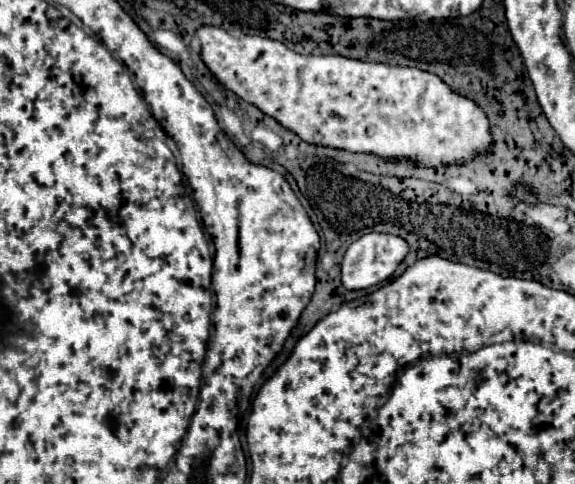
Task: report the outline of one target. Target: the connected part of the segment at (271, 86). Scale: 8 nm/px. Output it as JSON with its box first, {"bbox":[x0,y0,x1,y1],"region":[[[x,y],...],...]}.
{"bbox":[196,25,492,167],"region":[[[214,25],[196,29],[196,37],[202,43],[202,61],[226,89],[274,117],[306,143],[352,153],[372,153],[388,161],[414,161],[418,167],[468,163],[478,153],[492,149],[490,121],[480,105],[452,91],[450,85],[434,73],[418,67],[368,63],[342,55],[300,55],[280,41],[252,35],[236,39]]]}

